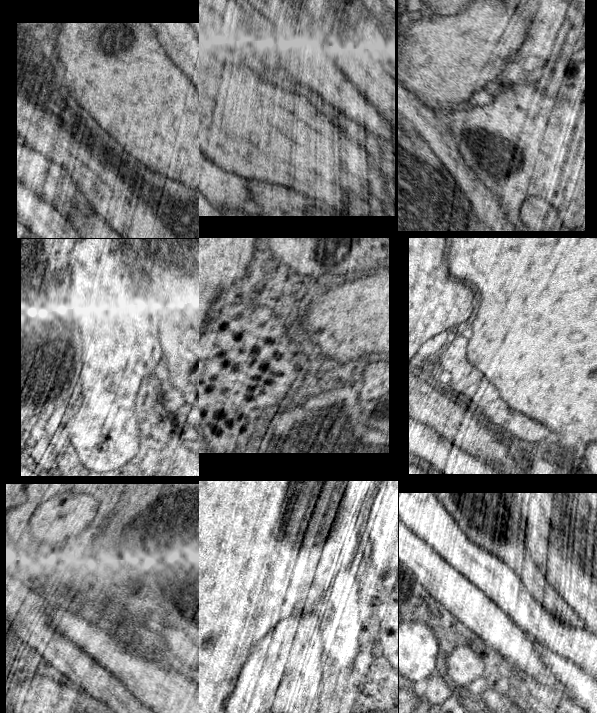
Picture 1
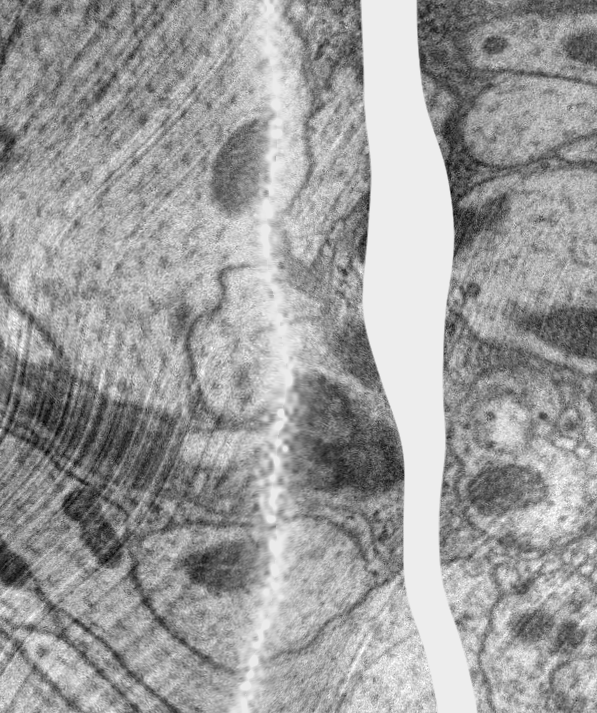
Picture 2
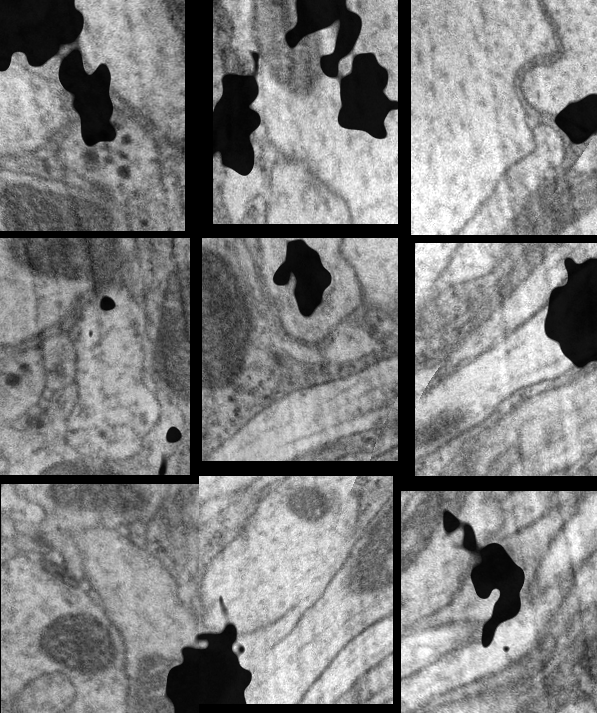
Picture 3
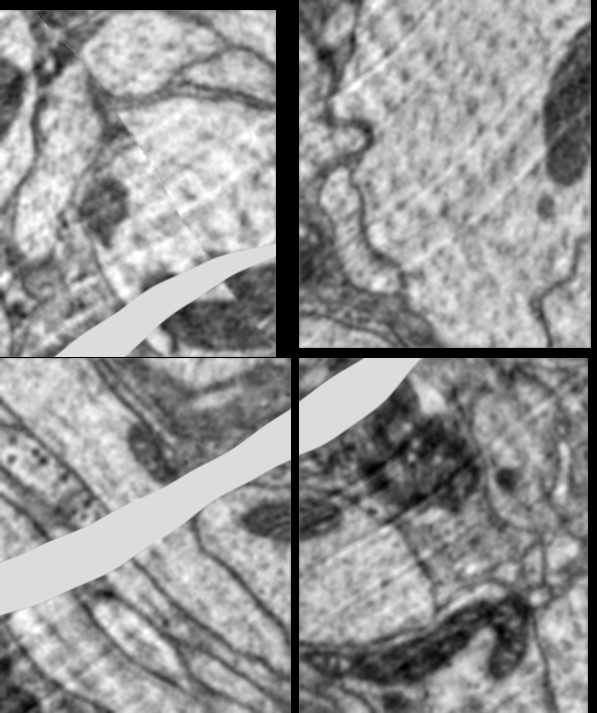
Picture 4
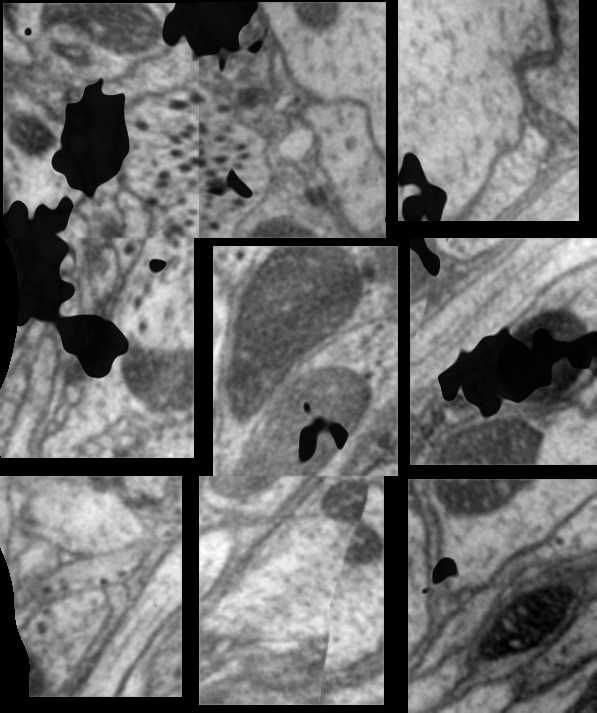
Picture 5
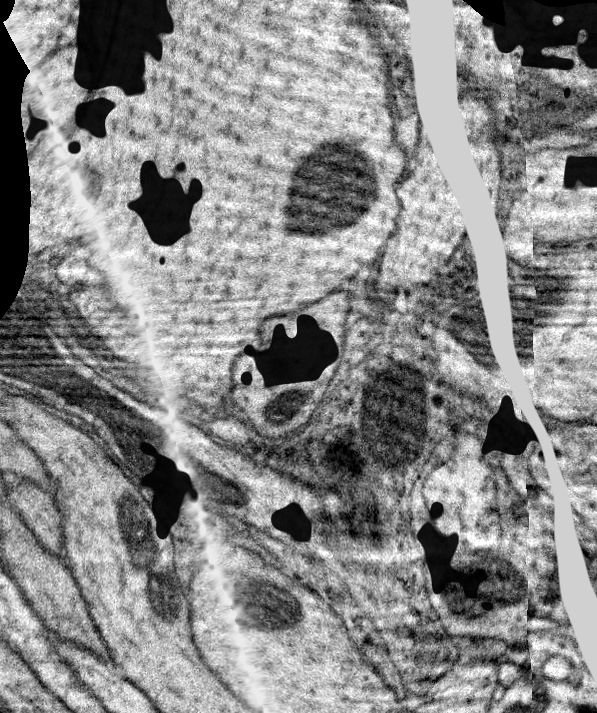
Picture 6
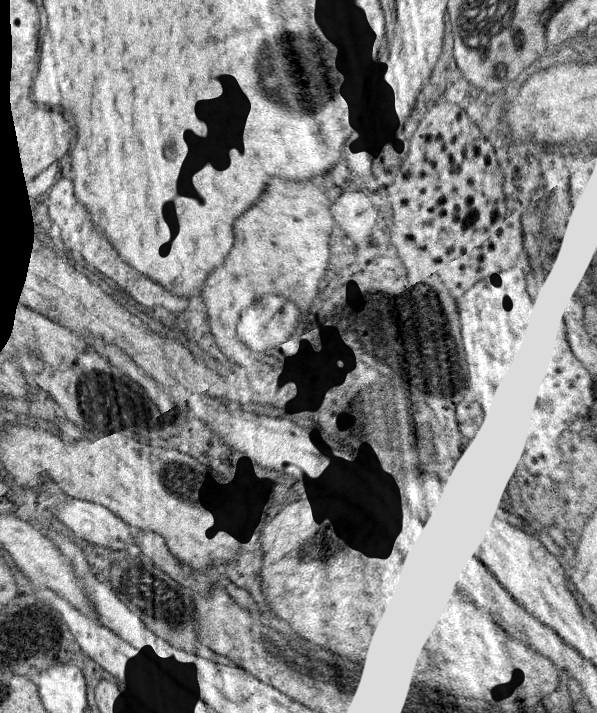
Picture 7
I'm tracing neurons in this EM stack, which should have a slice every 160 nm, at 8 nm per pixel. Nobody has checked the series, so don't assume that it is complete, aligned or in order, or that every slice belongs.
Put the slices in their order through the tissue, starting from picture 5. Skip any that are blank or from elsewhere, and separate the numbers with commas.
5, 7, 1, 3, 6, 2, 4

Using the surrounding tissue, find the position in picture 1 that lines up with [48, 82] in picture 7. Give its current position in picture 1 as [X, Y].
[463, 249]

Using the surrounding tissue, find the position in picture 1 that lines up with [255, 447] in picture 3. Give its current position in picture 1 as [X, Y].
[159, 679]

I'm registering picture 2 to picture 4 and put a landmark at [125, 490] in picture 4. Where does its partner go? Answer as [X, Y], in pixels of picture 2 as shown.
[53, 551]

